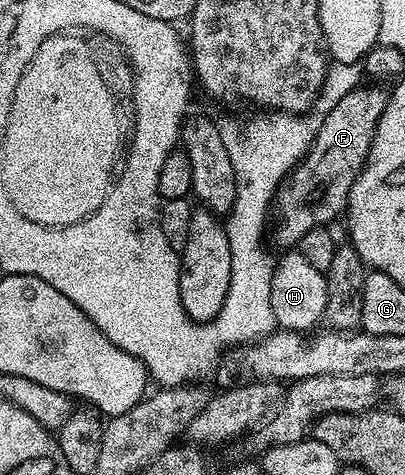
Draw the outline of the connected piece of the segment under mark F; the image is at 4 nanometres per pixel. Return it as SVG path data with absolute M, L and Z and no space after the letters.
M359 84L355 90L348 92L348 96L344 96L344 100L340 100L340 104L336 104L336 108L321 115L318 131L308 152L278 187L272 203L272 242L274 238L276 245L286 246L282 248L297 247L304 232L312 232L312 228L317 226L329 227L330 222L346 214L352 184L356 184L366 166L366 158L370 154L374 133L388 97L387 91L378 87L381 85L366 85Z

